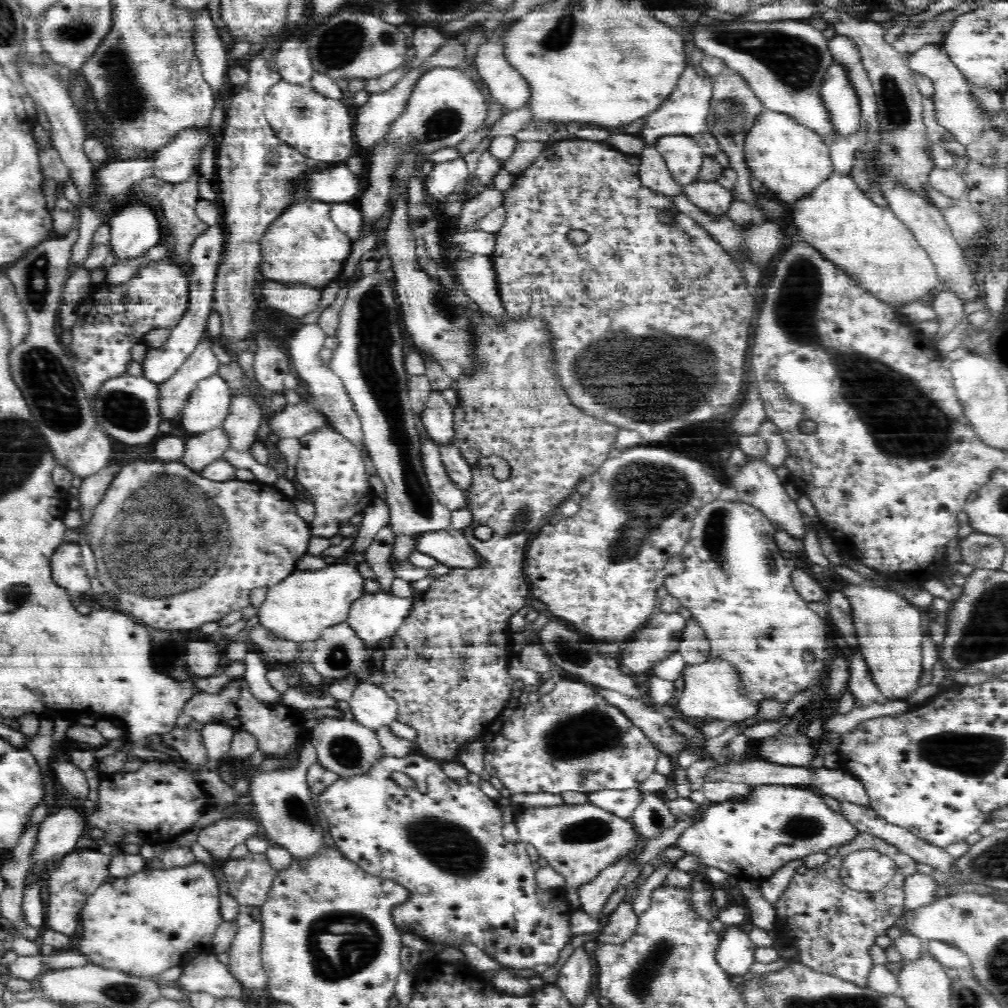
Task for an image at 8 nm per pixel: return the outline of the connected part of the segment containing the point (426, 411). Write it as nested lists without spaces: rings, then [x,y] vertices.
[[[431,391],[418,414],[423,431],[438,445],[450,446],[455,439],[452,408],[439,391]]]

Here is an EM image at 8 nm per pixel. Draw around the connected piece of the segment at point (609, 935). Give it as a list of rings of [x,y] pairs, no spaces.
[[[631,898],[621,903],[609,915],[609,926],[602,927],[597,934],[600,945],[624,944],[636,932],[639,917],[632,911]]]

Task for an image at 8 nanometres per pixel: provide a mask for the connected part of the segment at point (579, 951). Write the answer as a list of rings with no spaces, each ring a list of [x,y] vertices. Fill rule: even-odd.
[[[587,943],[573,948],[569,959],[563,964],[556,985],[572,1003],[580,1003],[586,998],[594,976],[594,960],[587,949]]]

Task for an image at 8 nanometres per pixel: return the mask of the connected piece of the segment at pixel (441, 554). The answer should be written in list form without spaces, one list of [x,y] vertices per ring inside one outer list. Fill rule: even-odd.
[[[448,528],[420,538],[417,550],[433,556],[451,569],[481,569],[485,558],[473,547],[463,531]]]

